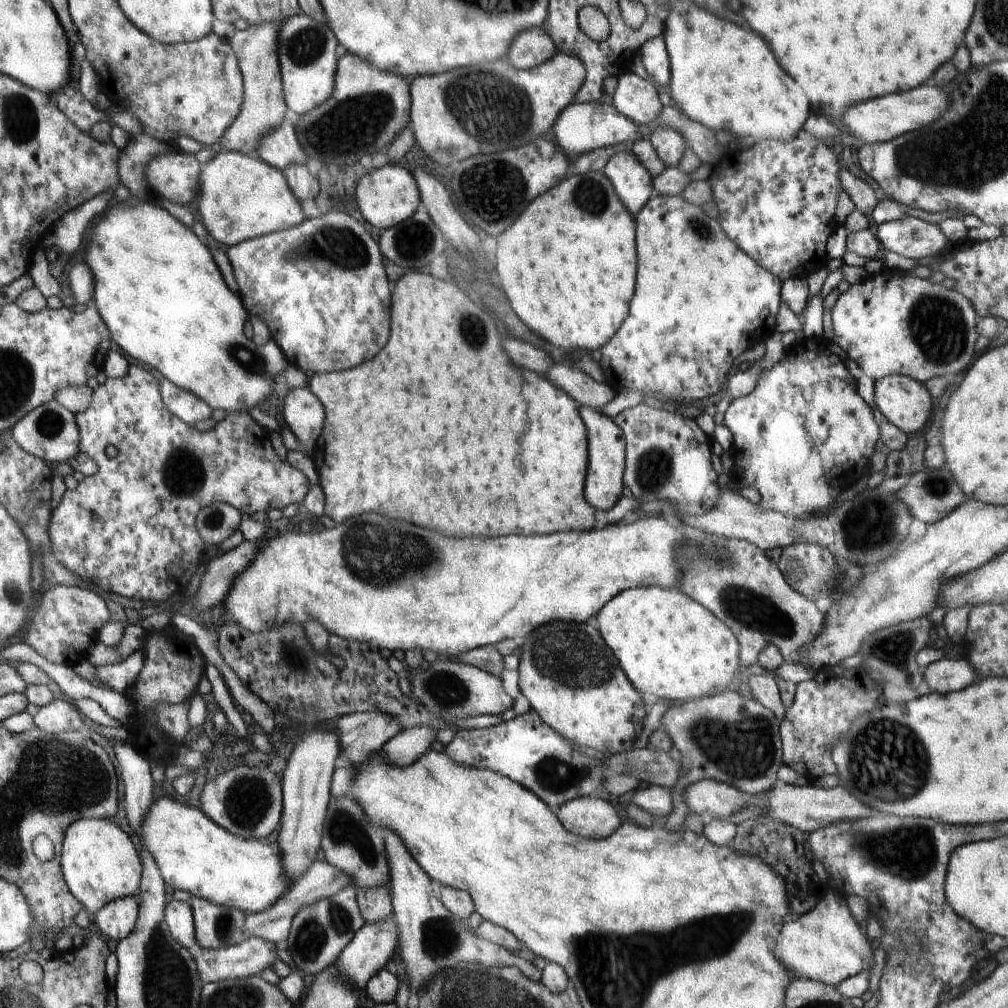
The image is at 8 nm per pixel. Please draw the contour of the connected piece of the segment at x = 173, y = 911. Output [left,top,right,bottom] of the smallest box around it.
[166,900,195,948]

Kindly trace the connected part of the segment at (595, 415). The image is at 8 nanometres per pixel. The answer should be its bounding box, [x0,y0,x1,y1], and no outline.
[579,405,627,510]

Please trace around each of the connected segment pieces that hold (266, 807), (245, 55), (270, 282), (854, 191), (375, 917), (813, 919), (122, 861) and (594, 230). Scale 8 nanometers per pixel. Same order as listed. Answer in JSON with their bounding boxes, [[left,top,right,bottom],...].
[[200,765,283,839],[220,23,289,156],[226,211,391,372],[839,167,878,217],[358,882,394,923],[773,890,874,987],[62,818,143,913],[493,171,638,351]]

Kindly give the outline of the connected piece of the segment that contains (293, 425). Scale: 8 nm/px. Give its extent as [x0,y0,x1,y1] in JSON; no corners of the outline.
[282,386,324,459]

